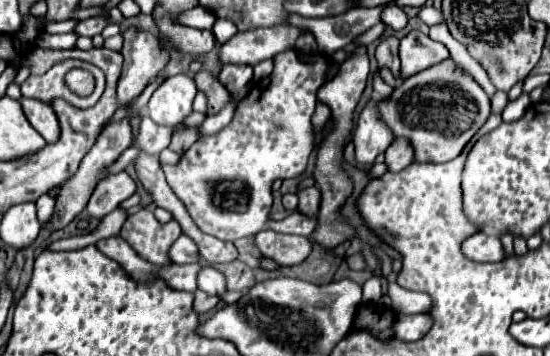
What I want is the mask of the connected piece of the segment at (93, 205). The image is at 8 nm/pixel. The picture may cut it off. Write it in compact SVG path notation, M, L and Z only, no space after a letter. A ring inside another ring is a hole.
M126 172L106 176L94 188L86 212L90 218L104 218L112 210L116 210L126 198L130 198L134 192L136 192L136 182Z

